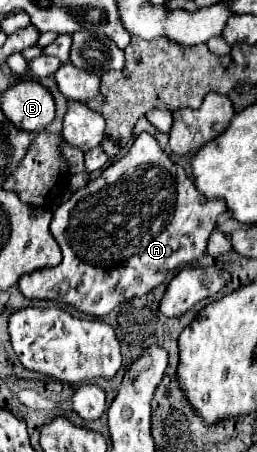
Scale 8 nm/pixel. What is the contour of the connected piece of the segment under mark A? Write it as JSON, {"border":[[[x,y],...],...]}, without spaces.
{"border":[[[144,131],[120,161],[92,177],[88,185],[78,189],[54,211],[50,231],[60,243],[62,263],[22,275],[18,287],[26,299],[66,303],[86,315],[104,317],[122,301],[142,297],[156,289],[182,265],[198,261],[208,249],[208,239],[218,227],[218,217],[226,211],[228,207],[224,201],[212,201],[200,195],[186,171],[170,161],[170,157],[158,147],[154,135]]]}

